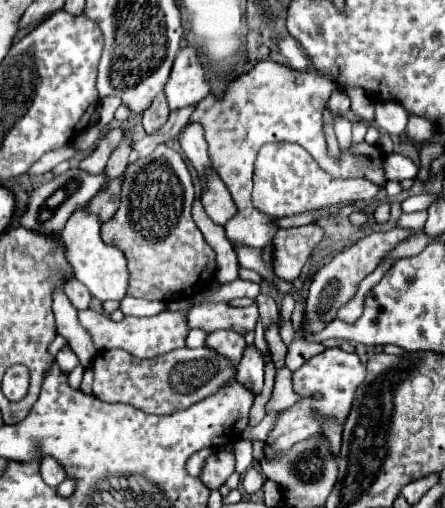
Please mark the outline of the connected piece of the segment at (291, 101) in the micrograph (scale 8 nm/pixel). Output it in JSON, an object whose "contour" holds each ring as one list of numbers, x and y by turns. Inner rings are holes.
{"contour":[[260,61,250,71,238,75,224,89,224,95,208,93,194,111,190,121,204,125,208,155,214,171,222,177,238,205,238,215,232,217,224,229,228,241,234,245,246,245,254,249,264,249,278,231,272,225,272,217,258,213,252,207,254,159,264,143,296,143,304,147,314,161,334,177,362,177,376,185,384,185,388,179,384,175,384,151,378,145,366,141,352,143,348,149,334,159,328,153,324,129,322,129,322,107,337,89,336,85,318,73,300,73,274,61]]}

